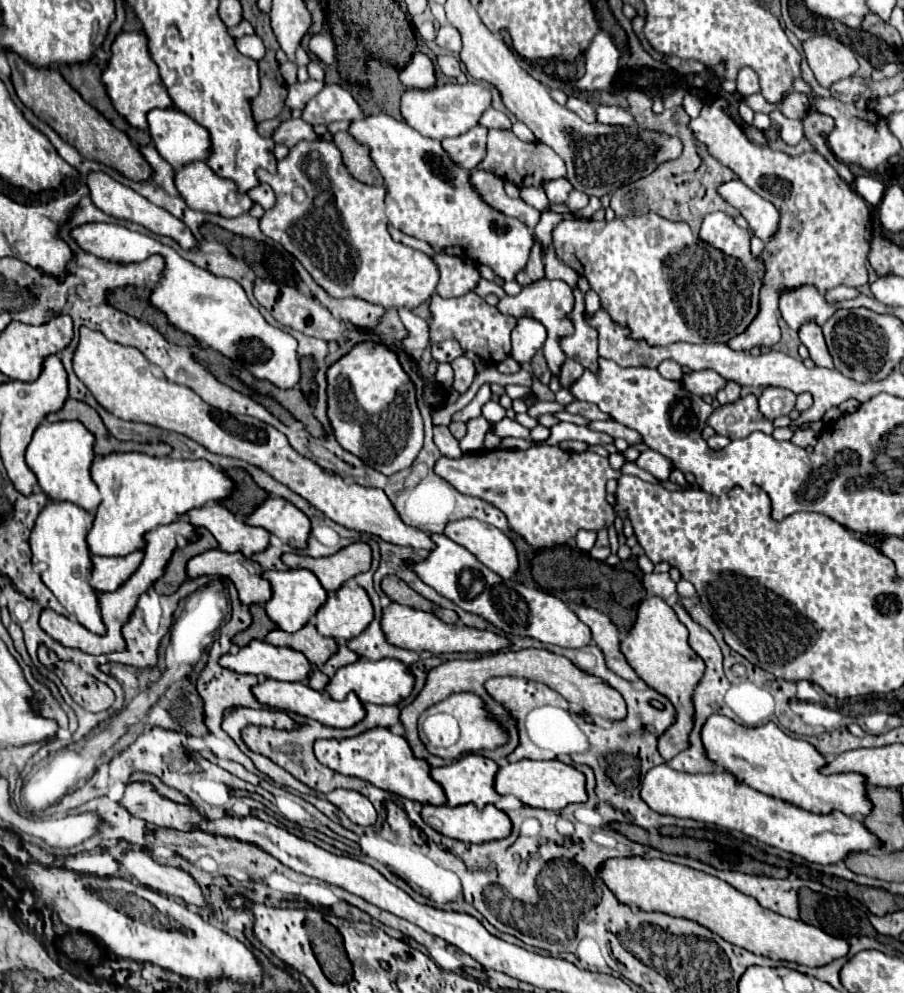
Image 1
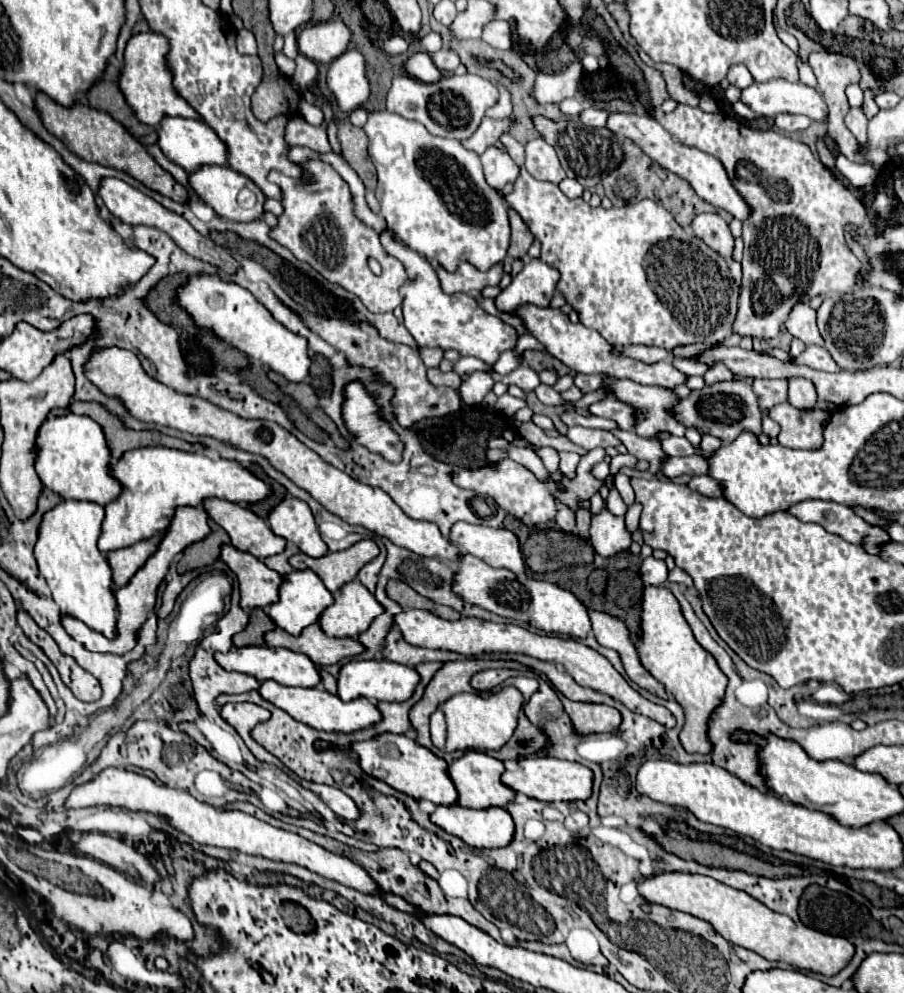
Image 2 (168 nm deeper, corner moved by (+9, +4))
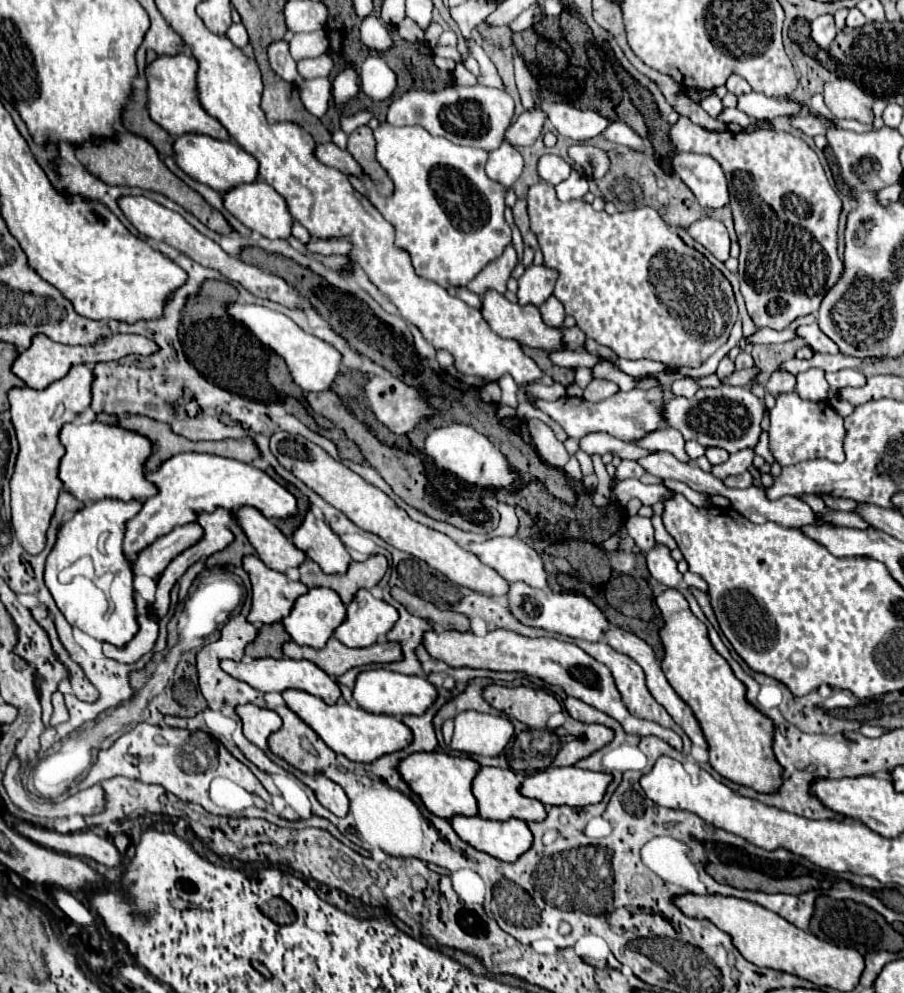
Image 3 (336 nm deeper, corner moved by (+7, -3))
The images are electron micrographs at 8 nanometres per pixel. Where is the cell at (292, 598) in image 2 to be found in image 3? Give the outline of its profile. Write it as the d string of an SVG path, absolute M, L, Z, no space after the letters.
M311 588L307 594L303 594L295 602L291 614L287 618L283 618L283 626L289 632L289 636L293 638L293 642L297 642L299 646L321 648L333 636L335 628L341 626L345 616L347 616L345 604L341 602L341 598L337 596L335 590L331 590L331 588Z

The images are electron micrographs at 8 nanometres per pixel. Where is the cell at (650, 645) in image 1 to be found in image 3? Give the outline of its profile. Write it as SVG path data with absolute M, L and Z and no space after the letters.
M665 590L657 596L657 606L665 620L661 628L665 646L661 668L673 690L695 712L709 742L709 764L735 784L749 786L761 794L773 794L773 790L781 786L781 766L777 766L777 758L773 758L773 720L747 700L745 684L733 674L727 660L717 654L709 642L707 626L693 616L689 602L679 590Z

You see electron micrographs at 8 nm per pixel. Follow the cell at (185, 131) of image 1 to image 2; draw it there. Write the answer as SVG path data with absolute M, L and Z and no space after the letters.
M163 117L157 129L159 147L163 155L183 167L187 173L195 171L199 165L225 165L227 163L227 147L215 135L215 131L199 119L185 119L185 117Z

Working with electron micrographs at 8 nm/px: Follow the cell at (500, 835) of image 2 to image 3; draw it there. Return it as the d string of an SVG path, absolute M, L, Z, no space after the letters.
M455 816L451 826L461 840L505 862L515 862L533 846L533 834L527 822L517 818L495 822L481 816Z

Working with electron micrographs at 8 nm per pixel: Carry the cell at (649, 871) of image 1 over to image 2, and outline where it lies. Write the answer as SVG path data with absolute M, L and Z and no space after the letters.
M677 871L657 873L639 881L637 891L649 903L659 903L663 907L683 911L711 923L713 929L733 945L755 951L765 959L785 961L789 965L795 965L797 969L835 975L849 963L855 951L855 947L845 937L821 933L803 923L799 927L797 923L793 923L791 917L771 911L769 907L765 907L745 891L727 887L705 875L677 873Z

